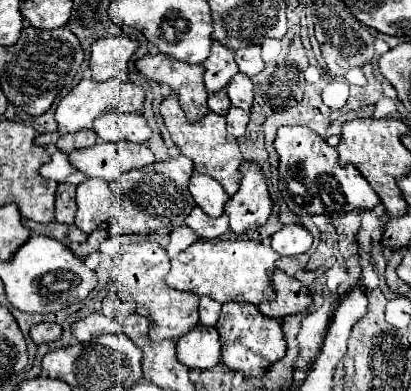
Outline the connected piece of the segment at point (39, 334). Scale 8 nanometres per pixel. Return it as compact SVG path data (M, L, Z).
M52 322L36 324L30 330L30 338L34 340L34 344L54 342L54 340L60 340L60 336L62 336L62 326L60 324L52 324Z

